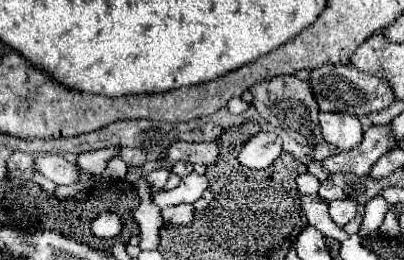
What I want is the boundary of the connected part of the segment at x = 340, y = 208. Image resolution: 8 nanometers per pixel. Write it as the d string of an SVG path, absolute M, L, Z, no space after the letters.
M352 199L328 203L328 207L330 207L330 217L334 219L336 225L344 227L348 221L352 221L352 219L358 215L358 207L360 207L360 205L362 205L362 203L352 201Z

